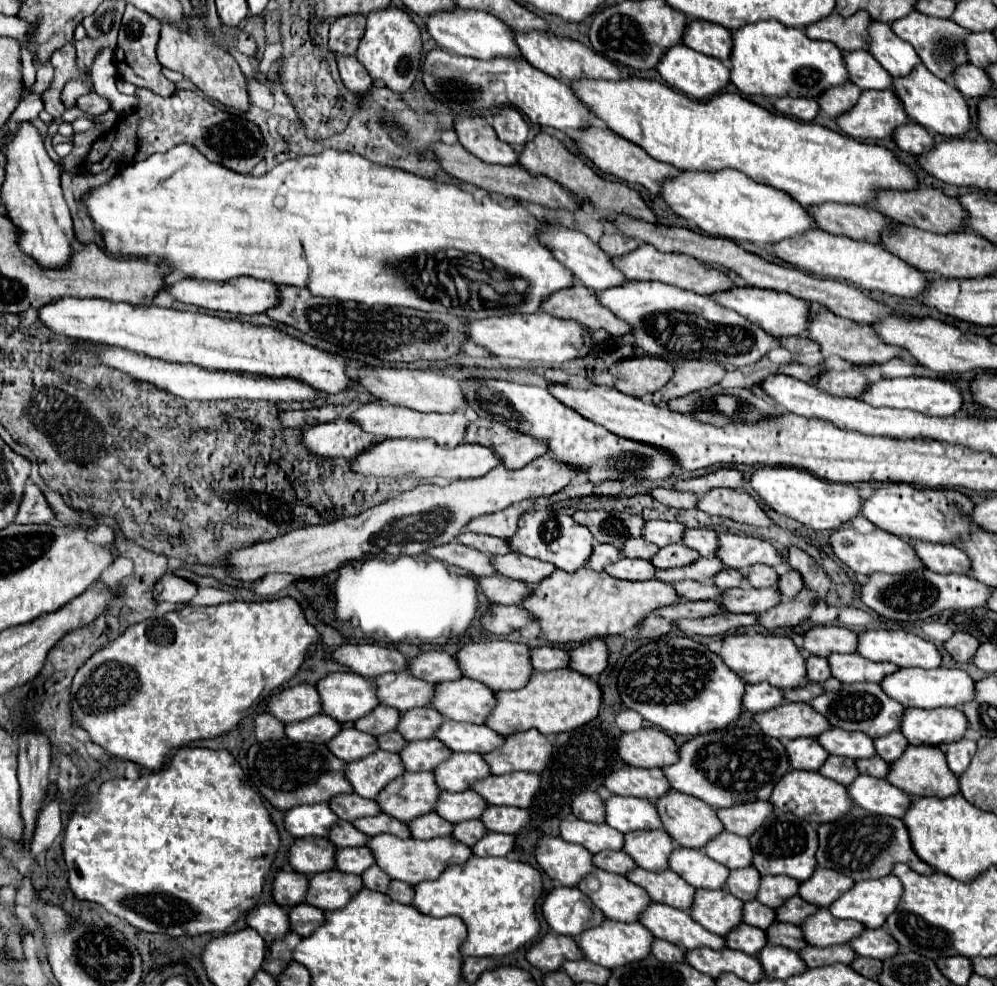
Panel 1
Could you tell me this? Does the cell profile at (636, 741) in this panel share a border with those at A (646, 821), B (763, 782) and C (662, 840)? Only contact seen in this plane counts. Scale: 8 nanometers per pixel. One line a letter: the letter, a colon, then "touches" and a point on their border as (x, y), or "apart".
A: apart
B: touches (673, 762)
C: apart

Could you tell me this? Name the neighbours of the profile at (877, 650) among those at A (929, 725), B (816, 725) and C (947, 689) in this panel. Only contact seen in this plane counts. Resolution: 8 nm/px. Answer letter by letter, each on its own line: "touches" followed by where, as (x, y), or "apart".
A: apart
B: apart
C: touches (920, 667)

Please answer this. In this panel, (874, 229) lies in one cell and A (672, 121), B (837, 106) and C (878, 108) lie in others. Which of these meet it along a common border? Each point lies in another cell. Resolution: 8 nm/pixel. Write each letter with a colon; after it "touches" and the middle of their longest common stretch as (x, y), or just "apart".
A: touches (837, 203)
B: apart
C: apart

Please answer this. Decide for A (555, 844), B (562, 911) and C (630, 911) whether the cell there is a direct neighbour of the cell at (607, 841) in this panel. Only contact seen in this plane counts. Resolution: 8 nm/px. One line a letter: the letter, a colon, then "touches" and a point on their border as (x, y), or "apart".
A: touches (576, 843)
B: apart
C: apart

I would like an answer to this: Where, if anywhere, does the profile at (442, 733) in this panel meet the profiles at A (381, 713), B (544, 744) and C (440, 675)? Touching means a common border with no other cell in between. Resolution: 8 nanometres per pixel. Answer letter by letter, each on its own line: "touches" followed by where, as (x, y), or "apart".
A: apart
B: touches (495, 748)
C: apart

